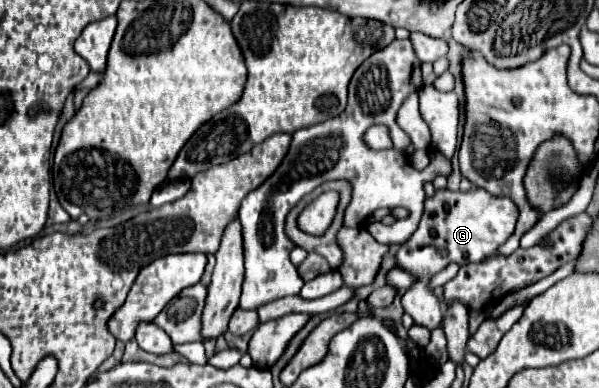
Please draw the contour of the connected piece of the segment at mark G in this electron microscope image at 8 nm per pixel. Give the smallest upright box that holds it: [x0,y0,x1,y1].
[396,189,518,329]

